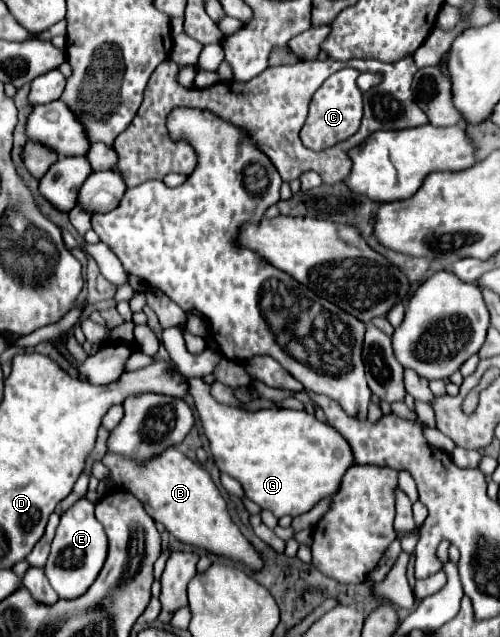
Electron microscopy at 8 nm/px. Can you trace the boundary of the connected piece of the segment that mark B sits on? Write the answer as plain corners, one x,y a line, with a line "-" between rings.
169,447
161,455
143,461
143,465
139,461
133,461
131,457
107,453
103,457
103,465
109,465
117,489
139,497
143,509
155,521
163,523
165,529
179,541
213,551
217,555
225,555
233,561
243,561
253,569
259,569
263,565
259,553
241,535
237,525
233,525
227,513
227,503
223,501
209,473
175,447

